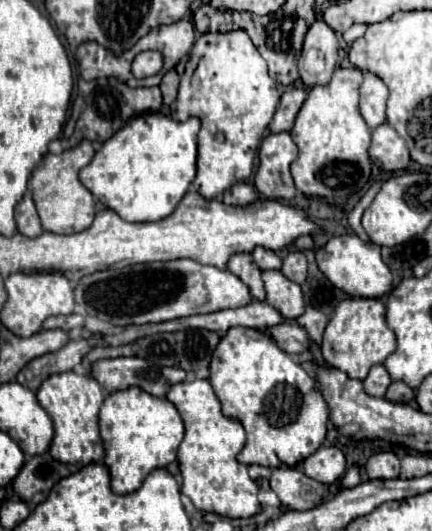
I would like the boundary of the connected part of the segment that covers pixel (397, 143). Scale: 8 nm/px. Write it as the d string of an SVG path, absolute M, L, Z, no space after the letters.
M380 124L372 130L372 144L368 154L376 166L388 172L404 170L410 162L404 138L400 138L390 124Z

